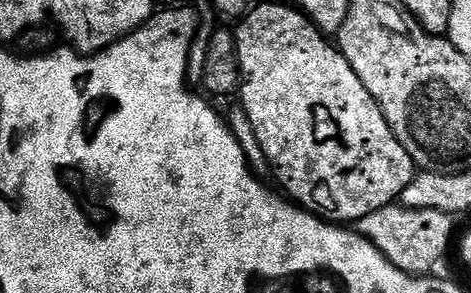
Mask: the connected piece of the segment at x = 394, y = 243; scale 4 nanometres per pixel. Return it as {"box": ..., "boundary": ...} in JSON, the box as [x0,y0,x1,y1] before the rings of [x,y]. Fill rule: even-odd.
{"box":[356,204,453,275],"boundary":[[[400,204],[382,207],[357,221],[356,230],[389,258],[397,269],[410,275],[427,275],[446,254],[452,240],[453,217],[444,211],[404,208]]]}

